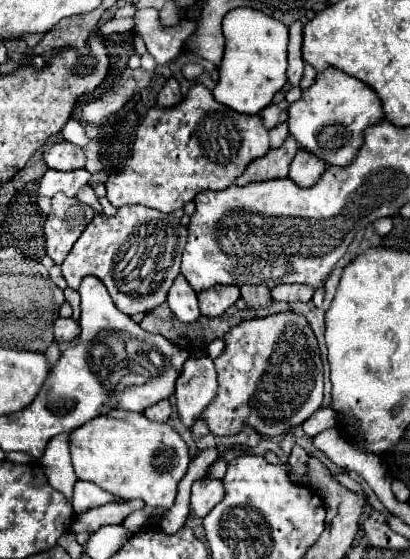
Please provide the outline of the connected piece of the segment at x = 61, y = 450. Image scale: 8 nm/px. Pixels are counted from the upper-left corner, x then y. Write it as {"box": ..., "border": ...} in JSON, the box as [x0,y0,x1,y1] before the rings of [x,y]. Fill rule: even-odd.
{"box":[42,434,78,500],"border":[[[58,434],[48,442],[46,452],[42,456],[42,468],[46,470],[50,484],[58,492],[64,492],[66,500],[70,500],[72,498],[72,486],[78,478],[76,478],[72,462],[70,462],[68,434]]]}

